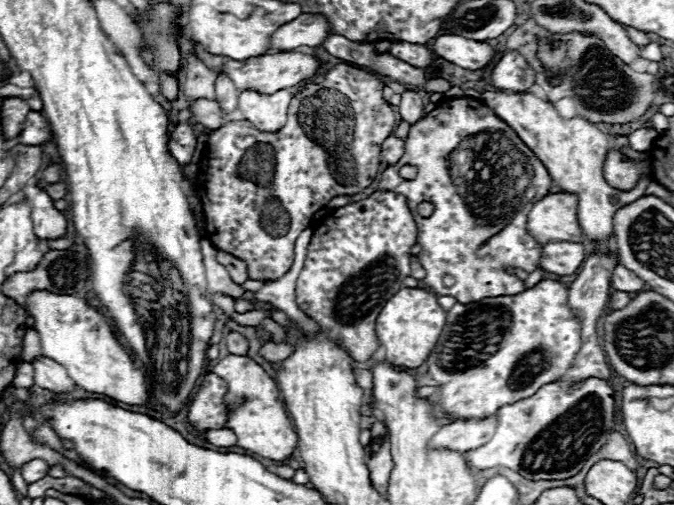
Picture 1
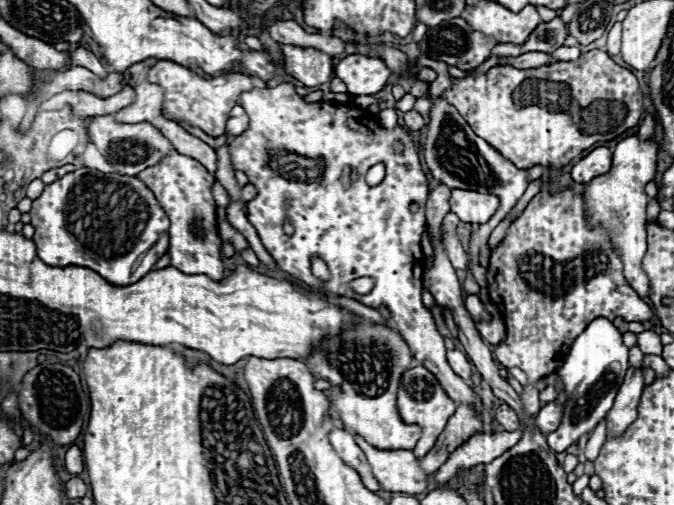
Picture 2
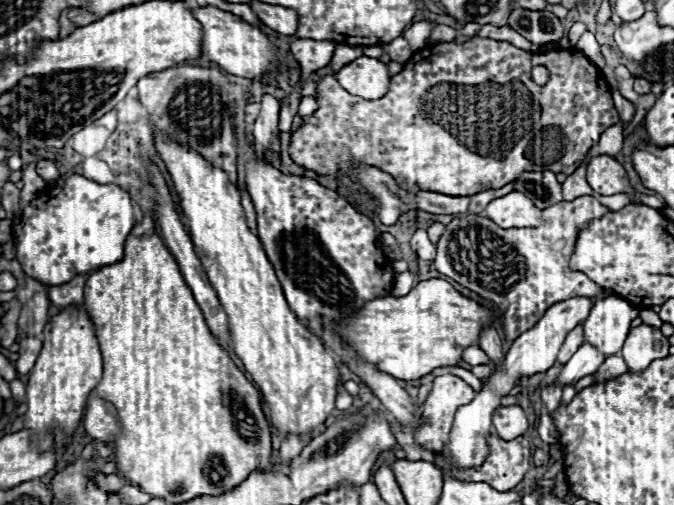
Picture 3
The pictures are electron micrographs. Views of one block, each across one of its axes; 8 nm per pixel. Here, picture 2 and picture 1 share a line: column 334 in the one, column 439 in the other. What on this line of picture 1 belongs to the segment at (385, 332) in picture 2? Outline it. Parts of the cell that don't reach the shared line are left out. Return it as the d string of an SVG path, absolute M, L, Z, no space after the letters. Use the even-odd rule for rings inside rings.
M542 280L534 288L514 296L484 298L474 304L454 304L446 312L442 338L428 356L428 374L438 384L436 406L450 420L492 416L504 404L530 398L544 384L556 382L580 350L580 322L570 312L568 288L554 280Z

